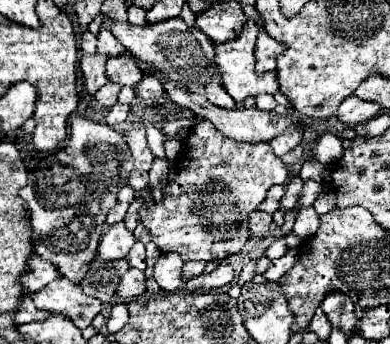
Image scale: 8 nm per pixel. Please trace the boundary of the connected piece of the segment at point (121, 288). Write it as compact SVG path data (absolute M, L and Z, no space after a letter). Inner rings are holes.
M130 269L122 275L120 283L118 283L118 289L116 293L120 297L138 297L138 295L144 295L146 293L146 275L144 271L138 271L138 269Z

